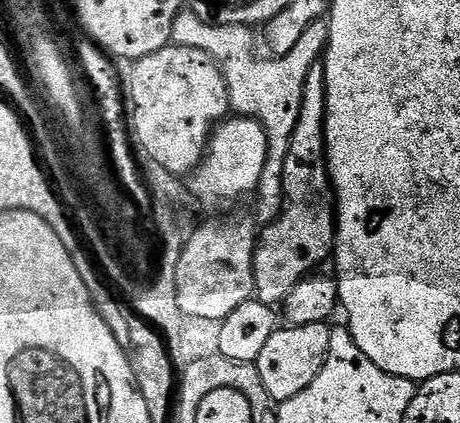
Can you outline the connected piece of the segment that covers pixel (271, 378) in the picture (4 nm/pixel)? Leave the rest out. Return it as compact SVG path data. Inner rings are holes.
M326 322L307 323L306 325L286 324L279 327L267 339L263 351L259 351L259 359L255 362L260 378L267 387L268 394L276 403L295 399L299 391L307 391L311 387L315 375L323 371L323 363L331 347L331 328Z

